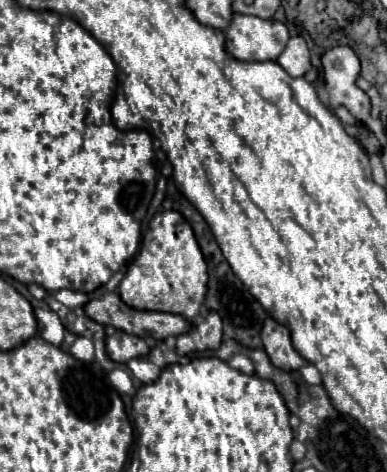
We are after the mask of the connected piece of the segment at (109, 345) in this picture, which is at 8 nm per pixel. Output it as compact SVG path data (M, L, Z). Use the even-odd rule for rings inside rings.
M118 330L118 332L114 332L112 336L108 336L108 340L106 340L106 350L108 350L108 356L110 356L114 362L126 364L126 362L130 362L132 358L148 356L150 346L148 346L142 338Z

